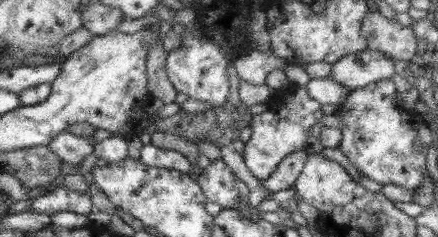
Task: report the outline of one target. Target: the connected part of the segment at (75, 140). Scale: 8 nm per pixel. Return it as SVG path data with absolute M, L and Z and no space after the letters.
M65 131L61 135L57 135L55 139L51 139L48 145L53 152L64 162L69 165L79 167L81 163L89 157L95 155L96 145L90 142L82 135L74 135Z

